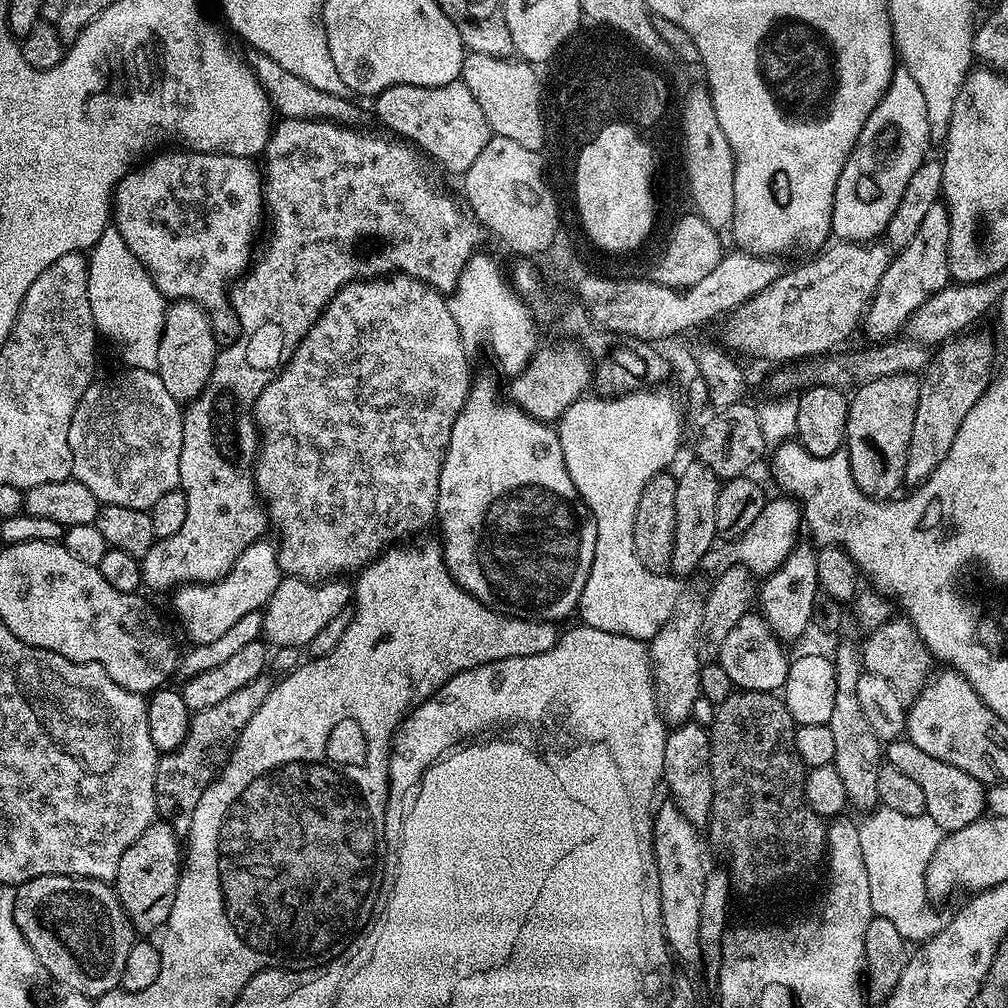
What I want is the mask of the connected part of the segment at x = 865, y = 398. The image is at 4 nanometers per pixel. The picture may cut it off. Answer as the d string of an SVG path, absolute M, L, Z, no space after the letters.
M899 372L882 378L863 381L856 393L851 393L848 402L846 422L846 451L848 471L852 473L858 490L874 500L887 500L895 497L904 484L906 470L906 450L910 446L910 434L914 431L914 410L918 410L920 380L913 373Z

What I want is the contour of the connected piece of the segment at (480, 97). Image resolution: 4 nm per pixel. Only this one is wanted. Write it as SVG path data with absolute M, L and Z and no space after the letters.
M468 52L462 62L460 79L470 86L470 94L474 94L478 106L482 106L482 114L486 114L486 122L495 135L510 138L526 146L526 150L540 152L544 143L541 141L537 101L542 97L542 91L535 71L537 69L527 60Z

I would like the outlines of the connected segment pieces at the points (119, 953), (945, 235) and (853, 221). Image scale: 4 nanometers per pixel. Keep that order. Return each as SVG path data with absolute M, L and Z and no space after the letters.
M39 876L33 880L28 880L16 888L14 922L18 926L18 930L22 932L22 938L26 938L26 942L30 942L30 950L34 950L41 969L45 973L49 972L58 983L65 984L63 986L65 989L81 992L86 997L95 998L105 996L108 992L115 992L120 988L122 966L126 966L126 958L130 955L134 943L134 929L131 922L128 921L128 915L124 913L124 908L116 897L115 887L111 883L102 880L87 880L84 876Z
M943 203L930 206L926 218L918 226L918 234L910 238L906 247L899 249L889 259L888 268L882 274L882 282L876 288L872 299L862 317L862 332L872 342L888 342L897 335L896 332L907 325L908 319L938 290L947 288L950 283L948 275L948 243L950 242L950 218Z
M897 67L878 106L874 106L870 118L866 118L866 126L862 126L862 134L858 134L858 142L846 158L846 166L842 166L842 174L838 174L838 186L834 190L832 236L850 244L879 241L887 233L890 218L894 218L894 210L898 210L898 202L902 202L902 194L906 194L910 178L914 178L914 172L929 155L928 148L930 122L926 118L926 101L922 98L922 90L907 69Z

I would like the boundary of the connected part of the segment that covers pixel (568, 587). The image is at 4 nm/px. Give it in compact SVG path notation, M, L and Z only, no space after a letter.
M490 377L471 381L468 397L454 422L454 430L450 430L450 442L446 450L446 458L442 462L442 474L438 478L438 502L436 515L440 524L440 536L444 549L444 561L448 572L475 600L481 600L488 608L501 612L503 616L513 616L519 620L542 620L560 622L563 616L577 611L582 590L586 586L586 578L590 578L590 566L594 562L594 542L596 541L596 523L592 521L584 500L578 494L570 474L566 470L566 458L562 454L560 433L551 423L535 420L511 402L499 404L496 401L496 384Z

